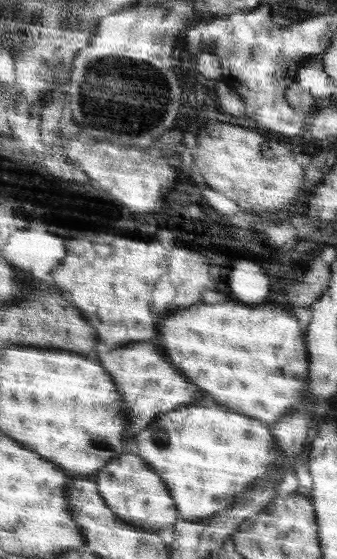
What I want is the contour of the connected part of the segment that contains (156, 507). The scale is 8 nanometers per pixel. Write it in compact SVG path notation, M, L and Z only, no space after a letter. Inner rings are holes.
M135 452L117 456L93 478L107 505L122 520L134 527L158 532L161 529L173 528L179 520L175 501L171 498L164 479Z

